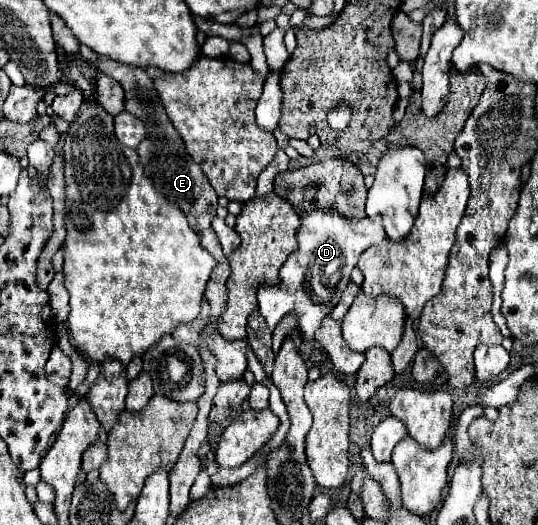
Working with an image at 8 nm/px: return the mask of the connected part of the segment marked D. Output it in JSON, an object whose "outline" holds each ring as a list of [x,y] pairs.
{"outline":[[[315,210],[301,218],[301,228],[297,234],[299,250],[289,256],[289,260],[281,266],[279,286],[261,286],[257,290],[259,312],[265,318],[269,330],[281,322],[283,316],[295,314],[299,332],[303,342],[311,342],[315,332],[321,328],[325,316],[337,306],[343,290],[351,282],[351,270],[357,266],[359,256],[375,244],[387,240],[387,234],[381,222],[373,222],[363,218],[361,222],[349,222],[349,218],[341,218],[335,210]]]}

